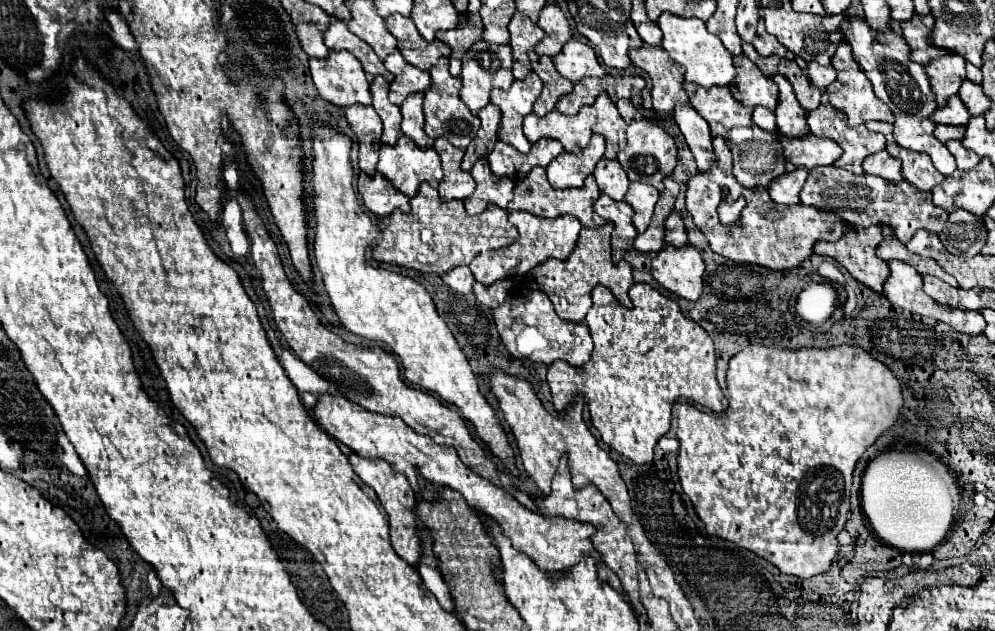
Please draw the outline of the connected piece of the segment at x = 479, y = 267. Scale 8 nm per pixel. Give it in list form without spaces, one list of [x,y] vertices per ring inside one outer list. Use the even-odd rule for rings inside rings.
[[[515,211],[515,213],[509,213],[509,221],[519,229],[519,237],[509,247],[475,249],[473,251],[473,259],[469,263],[469,269],[475,275],[475,279],[485,285],[495,283],[505,277],[525,275],[549,257],[567,259],[577,245],[579,231],[583,229],[579,219],[575,219],[573,215],[559,215],[555,219],[547,219],[547,217],[535,217],[527,211]]]

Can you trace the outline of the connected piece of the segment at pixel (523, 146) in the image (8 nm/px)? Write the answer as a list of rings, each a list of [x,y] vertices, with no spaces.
[[[531,71],[523,81],[513,81],[513,85],[507,91],[491,91],[491,103],[495,103],[503,113],[499,139],[511,143],[521,153],[527,153],[531,149],[531,143],[523,133],[523,117],[531,113],[531,107],[539,97],[541,87],[543,81],[535,71]]]

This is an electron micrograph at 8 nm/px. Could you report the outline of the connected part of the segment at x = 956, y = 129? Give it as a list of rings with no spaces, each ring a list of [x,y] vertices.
[[[939,123],[935,127],[935,137],[941,143],[947,143],[949,139],[963,139],[963,135],[965,135],[965,125],[943,125],[943,123]]]

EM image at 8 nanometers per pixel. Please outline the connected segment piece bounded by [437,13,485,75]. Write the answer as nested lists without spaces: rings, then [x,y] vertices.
[[[465,13],[459,27],[451,29],[451,31],[439,31],[437,39],[447,43],[451,47],[451,75],[461,75],[461,59],[463,55],[473,47],[475,41],[481,39],[483,35],[483,19],[481,15],[473,15],[473,13]]]

